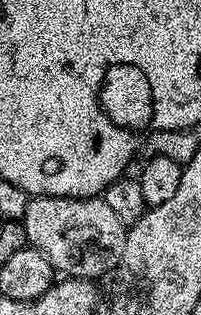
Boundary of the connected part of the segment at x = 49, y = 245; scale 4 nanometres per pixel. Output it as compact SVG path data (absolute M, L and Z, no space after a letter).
M103 196L98 197L32 197L26 207L23 219L26 227L26 239L29 246L36 249L52 264L53 270L60 269L68 279L97 279L103 273L111 274L116 264L122 259L122 251L126 248L126 235L128 230L114 215L114 210L104 201Z

